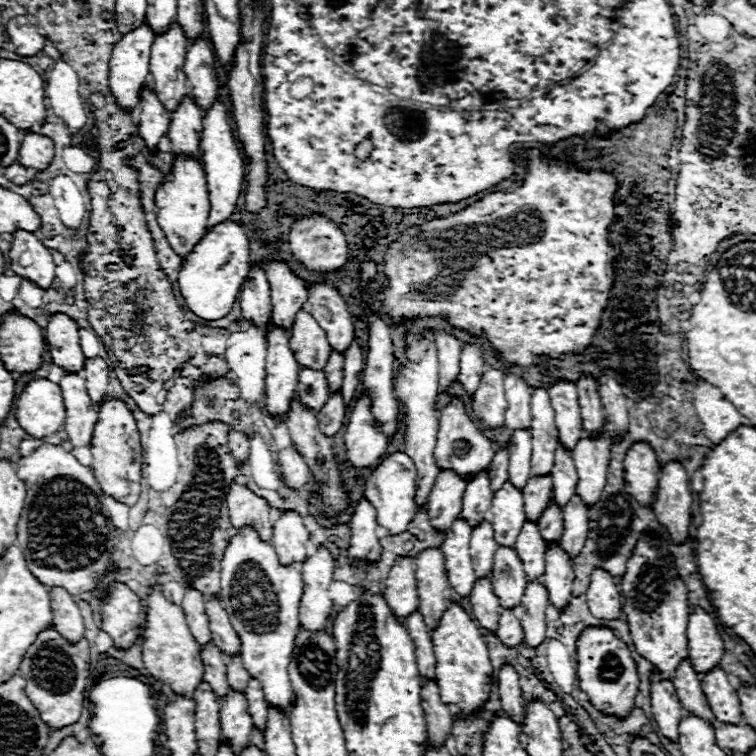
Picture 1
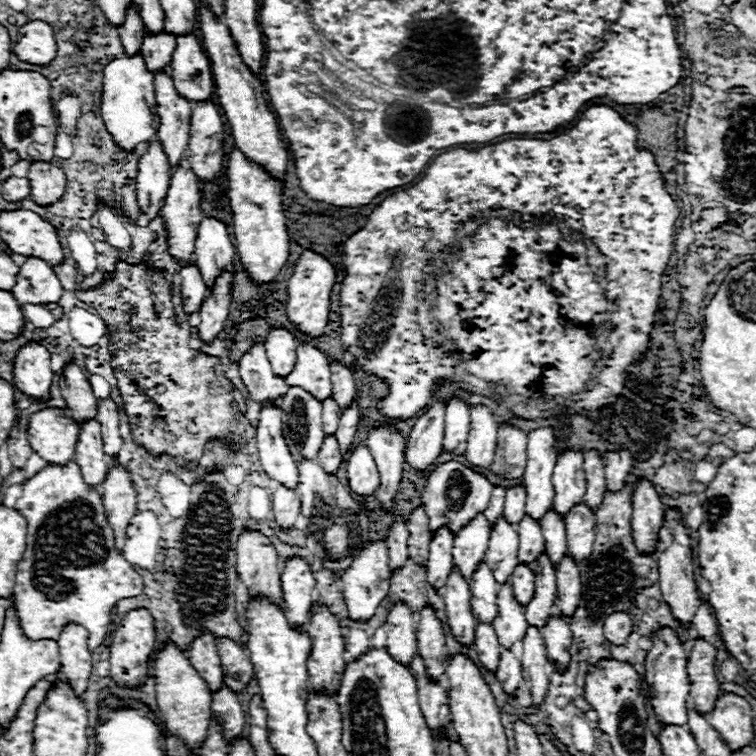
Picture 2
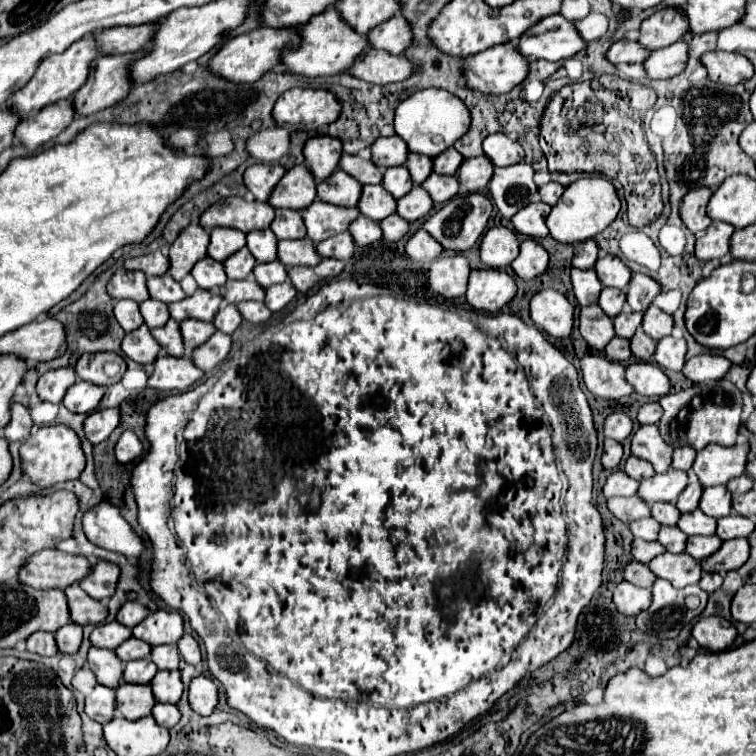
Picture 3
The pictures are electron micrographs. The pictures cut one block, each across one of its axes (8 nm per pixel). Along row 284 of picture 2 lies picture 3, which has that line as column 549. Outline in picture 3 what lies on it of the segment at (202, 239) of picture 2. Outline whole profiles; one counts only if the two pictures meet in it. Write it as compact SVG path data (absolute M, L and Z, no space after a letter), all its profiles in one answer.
M534 202L522 208L518 214L512 216L512 224L518 234L530 236L530 238L542 238L548 236L546 228L546 216L550 214L550 206L544 202Z

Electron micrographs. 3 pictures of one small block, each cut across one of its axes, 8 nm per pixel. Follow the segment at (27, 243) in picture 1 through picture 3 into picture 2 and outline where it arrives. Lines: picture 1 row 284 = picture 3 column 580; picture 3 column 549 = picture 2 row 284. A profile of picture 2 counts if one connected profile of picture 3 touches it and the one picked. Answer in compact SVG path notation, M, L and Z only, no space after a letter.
M28 258L20 266L12 294L20 304L52 304L60 300L62 286L48 262L40 258Z

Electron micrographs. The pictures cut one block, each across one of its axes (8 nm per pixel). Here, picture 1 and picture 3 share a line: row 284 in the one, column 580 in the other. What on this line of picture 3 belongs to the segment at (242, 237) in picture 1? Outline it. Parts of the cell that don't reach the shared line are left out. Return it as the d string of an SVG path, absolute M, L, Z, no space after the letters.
M600 176L580 178L574 184L570 184L564 190L558 204L552 206L552 212L546 218L546 226L554 240L574 246L600 234L606 226L610 226L610 222L614 222L618 212L620 212L620 198L610 180L600 178Z

